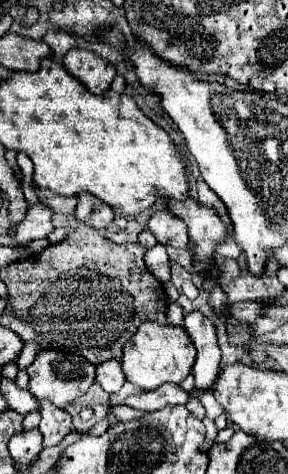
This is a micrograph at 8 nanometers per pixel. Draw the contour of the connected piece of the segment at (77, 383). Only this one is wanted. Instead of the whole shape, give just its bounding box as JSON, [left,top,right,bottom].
[26,350,96,408]

